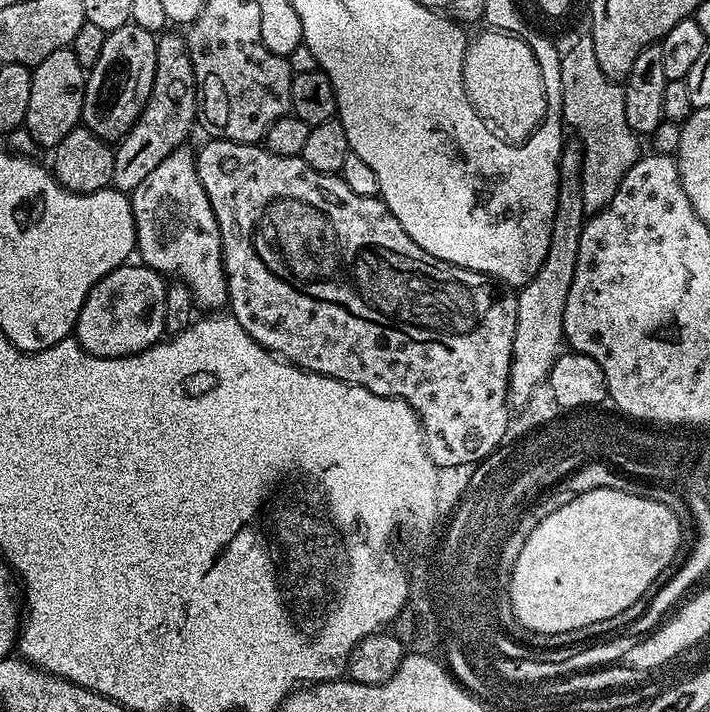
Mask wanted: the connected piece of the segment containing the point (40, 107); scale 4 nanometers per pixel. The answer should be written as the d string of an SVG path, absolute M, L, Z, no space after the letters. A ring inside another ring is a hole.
M71 47L59 48L54 50L54 54L50 54L50 58L42 58L42 62L32 68L32 85L30 86L30 107L26 109L26 118L23 127L28 128L28 132L32 135L32 140L36 144L41 144L47 150L55 149L58 142L62 142L62 138L66 138L66 134L70 134L70 130L78 127L82 120L82 106L84 105L84 81L86 79L86 70L78 62L78 58L74 58Z

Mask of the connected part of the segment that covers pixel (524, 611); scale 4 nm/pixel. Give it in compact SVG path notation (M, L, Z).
M594 488L578 498L563 501L559 506L553 507L551 511L536 520L534 532L530 534L525 546L522 547L522 552L518 555L518 562L514 562L514 566L510 569L508 601L512 604L512 613L516 616L517 625L529 632L558 634L566 630L574 630L578 626L590 626L590 622L602 622L602 618L614 618L614 614L622 614L622 610L626 610L626 606L631 606L633 602L638 602L638 598L649 595L648 587L663 574L664 567L675 558L676 551L680 548L680 534L682 534L680 520L662 504L659 498L653 498L651 495L635 496L632 493L624 493L622 490Z

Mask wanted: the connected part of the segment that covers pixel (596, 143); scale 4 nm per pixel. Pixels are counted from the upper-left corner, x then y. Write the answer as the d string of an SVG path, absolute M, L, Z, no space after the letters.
M584 34L581 40L576 40L560 57L560 77L562 78L562 113L576 123L578 131L584 135L582 151L584 165L582 166L582 198L585 213L599 212L614 198L614 190L626 178L630 166L634 166L642 155L637 133L633 132L630 122L626 122L626 98L623 87L617 81L610 79L598 66L598 57L594 54L591 35Z

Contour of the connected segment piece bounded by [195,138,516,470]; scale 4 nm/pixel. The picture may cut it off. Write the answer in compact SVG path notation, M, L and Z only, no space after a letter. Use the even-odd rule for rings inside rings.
M205 139L200 152L195 153L198 178L218 224L222 238L222 258L224 259L224 279L228 282L228 303L230 315L237 320L267 352L287 360L297 368L304 368L319 376L329 376L344 384L357 384L359 388L370 390L379 396L392 396L404 400L416 411L420 419L420 429L424 432L424 445L430 462L437 469L460 468L463 464L475 466L485 460L491 452L505 443L508 432L508 375L514 350L514 326L516 325L516 296L507 287L501 286L491 276L475 272L469 268L459 268L445 260L434 258L418 246L406 234L404 227L394 218L394 214L375 196L354 194L350 186L339 175L319 172L311 168L299 156L283 157L260 144L243 144L233 140Z

